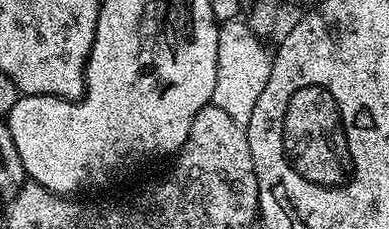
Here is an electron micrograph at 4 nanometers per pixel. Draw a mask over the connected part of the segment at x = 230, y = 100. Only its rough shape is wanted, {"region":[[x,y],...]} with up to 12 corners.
{"region":[[244,20],[224,22],[211,104],[246,126],[273,53]]}

